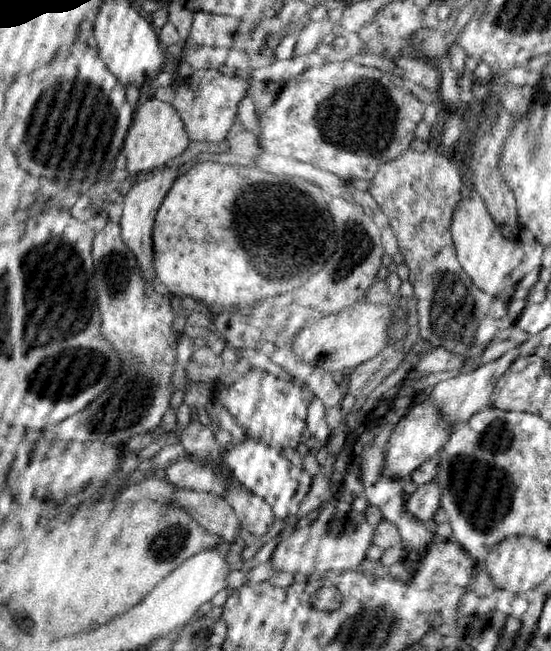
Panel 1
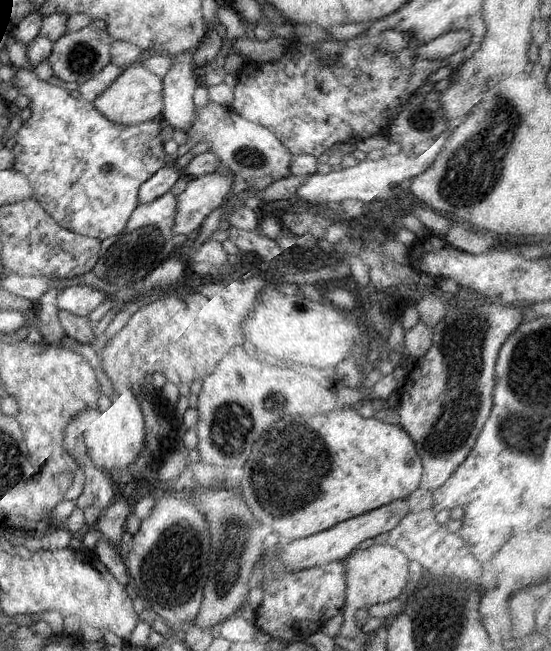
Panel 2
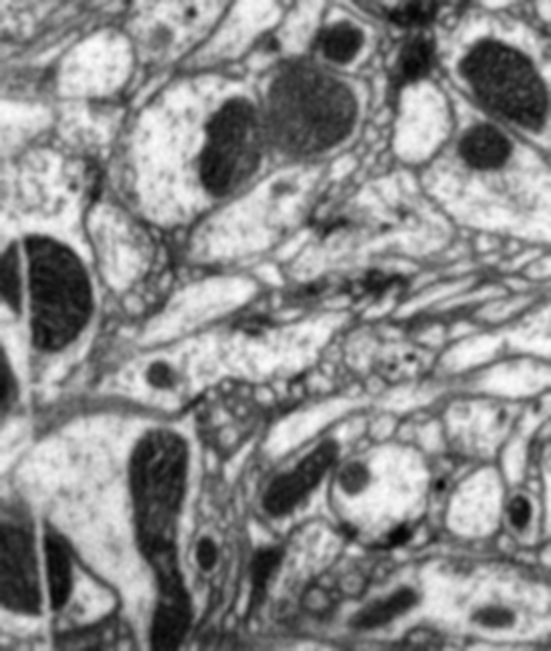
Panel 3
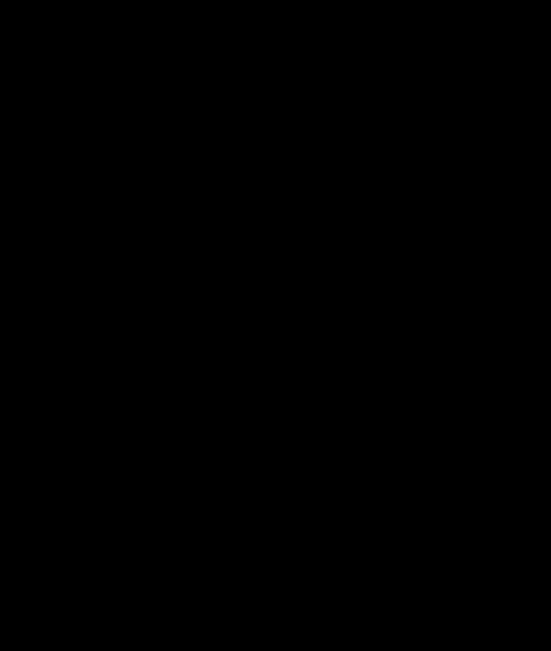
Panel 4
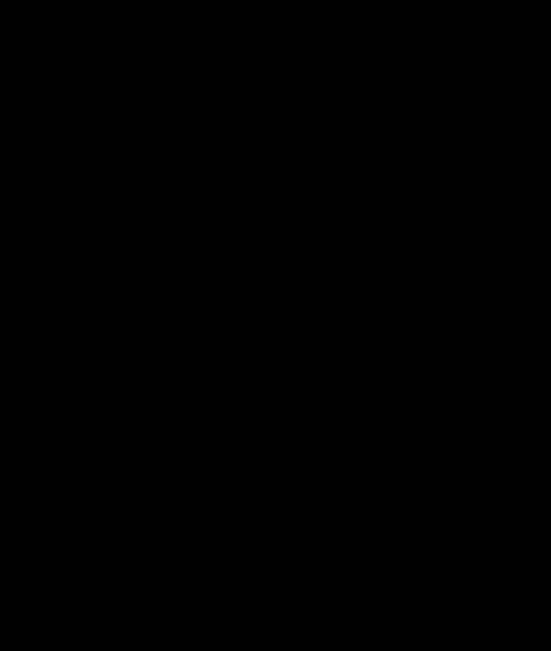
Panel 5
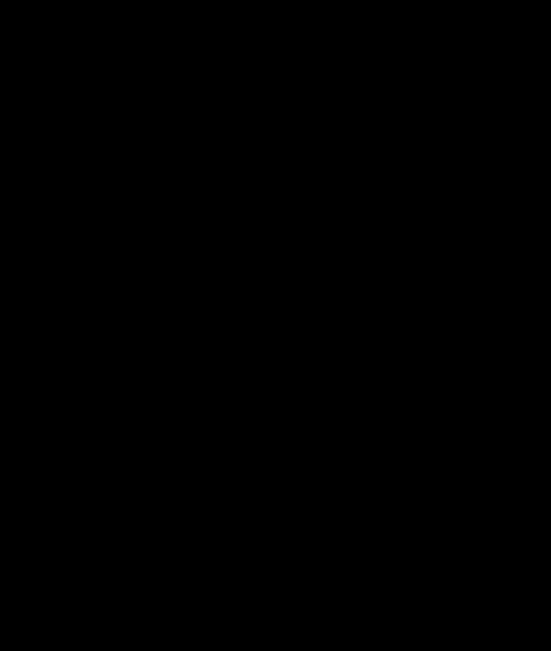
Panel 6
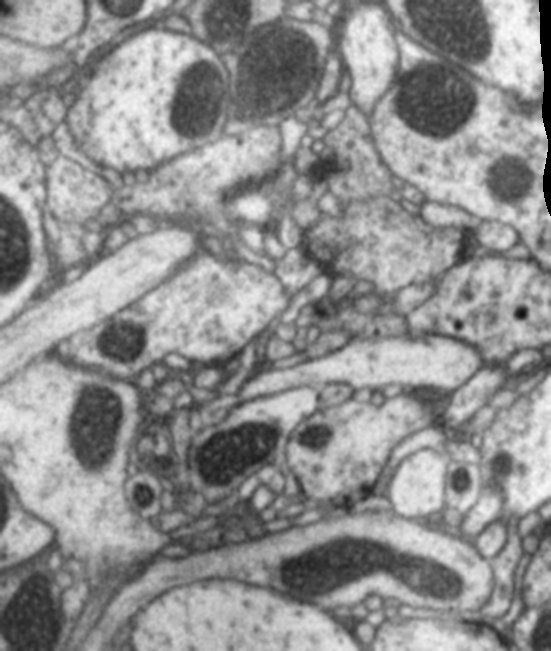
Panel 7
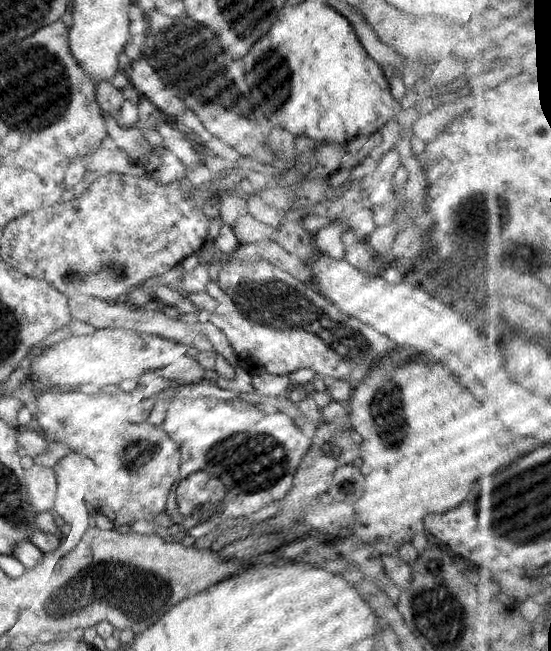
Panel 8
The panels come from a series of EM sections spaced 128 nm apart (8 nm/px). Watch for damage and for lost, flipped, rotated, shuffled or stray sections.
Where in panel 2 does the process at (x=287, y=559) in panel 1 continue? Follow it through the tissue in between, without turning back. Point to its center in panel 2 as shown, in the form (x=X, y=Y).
(x=246, y=147)

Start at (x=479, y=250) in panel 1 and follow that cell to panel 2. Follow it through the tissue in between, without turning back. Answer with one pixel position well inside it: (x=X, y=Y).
(x=112, y=430)

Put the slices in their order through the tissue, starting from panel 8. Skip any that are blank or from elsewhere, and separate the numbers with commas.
8, 7, 3, 2, 1

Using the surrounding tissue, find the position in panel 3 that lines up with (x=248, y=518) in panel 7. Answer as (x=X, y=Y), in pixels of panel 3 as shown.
(x=295, y=574)

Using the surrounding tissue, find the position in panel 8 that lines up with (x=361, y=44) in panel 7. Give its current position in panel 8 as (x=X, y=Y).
(x=100, y=33)

